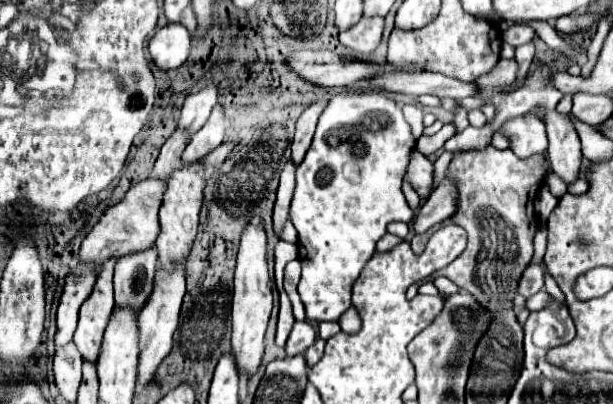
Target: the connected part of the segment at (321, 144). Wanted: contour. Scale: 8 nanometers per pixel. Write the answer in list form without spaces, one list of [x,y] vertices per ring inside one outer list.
[[[374,89],[340,91],[330,99],[328,107],[320,115],[312,145],[304,161],[298,165],[296,191],[290,205],[290,219],[298,231],[298,259],[302,263],[298,293],[306,307],[306,319],[318,323],[338,321],[338,317],[350,307],[352,285],[366,261],[374,255],[378,239],[386,235],[388,223],[410,223],[414,219],[414,211],[400,189],[414,149],[416,137],[410,133],[402,109],[384,93]]]

